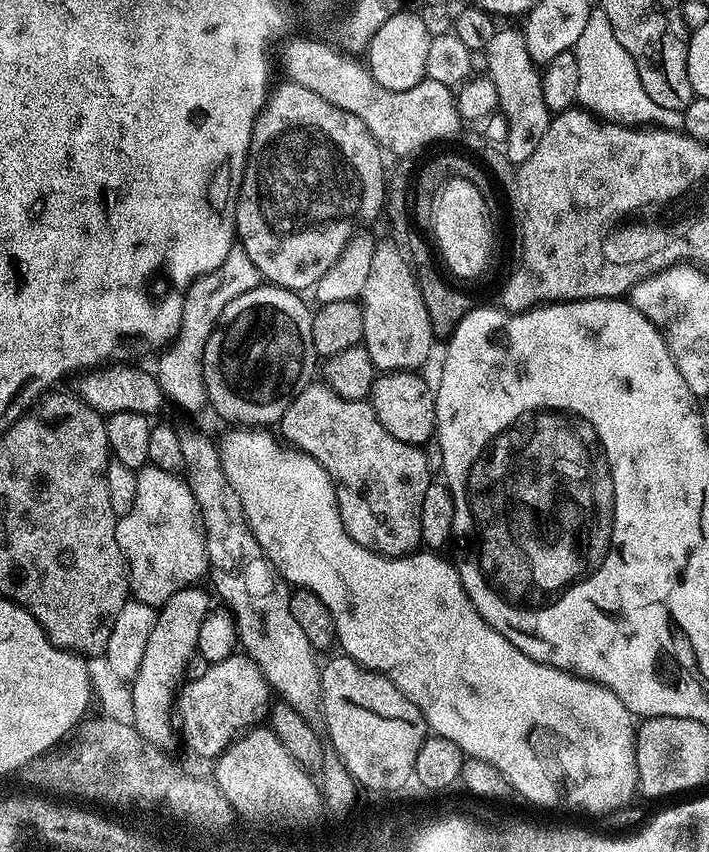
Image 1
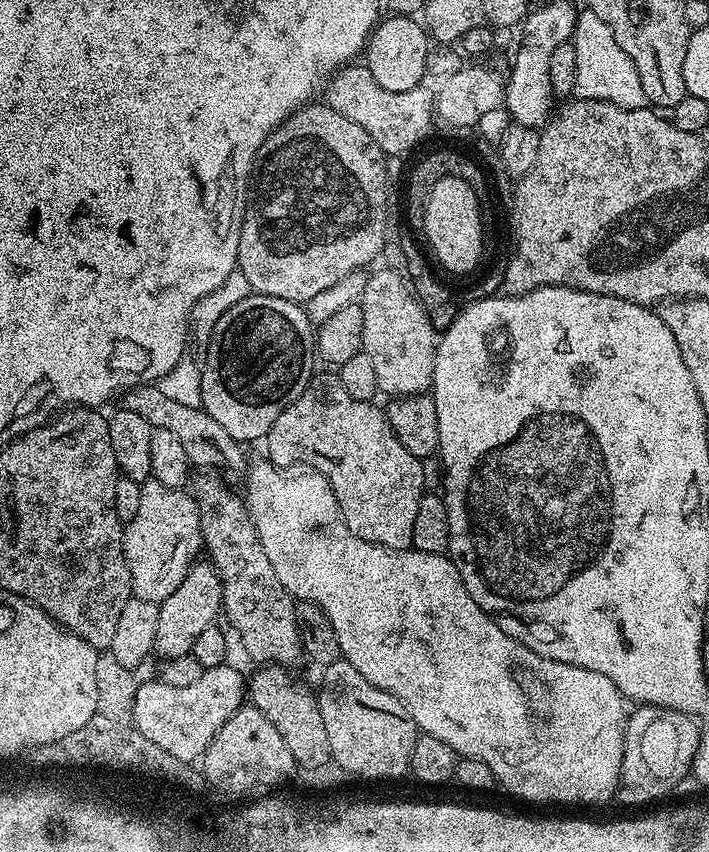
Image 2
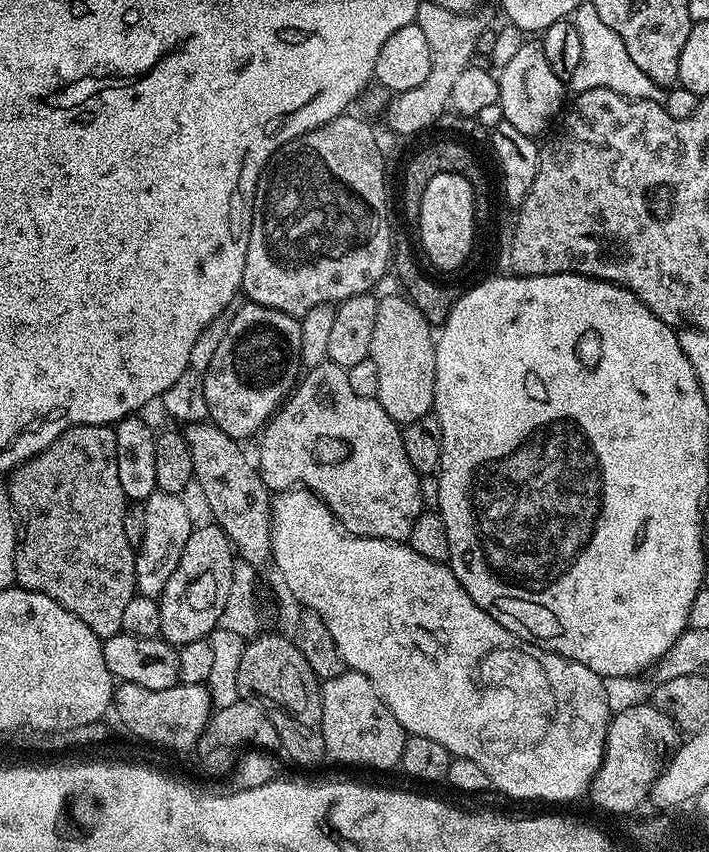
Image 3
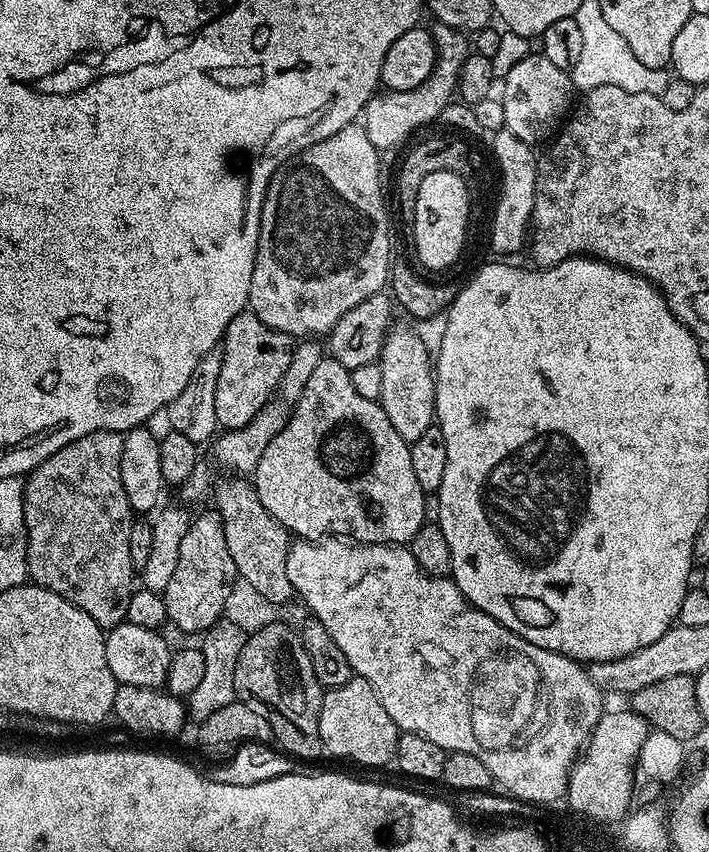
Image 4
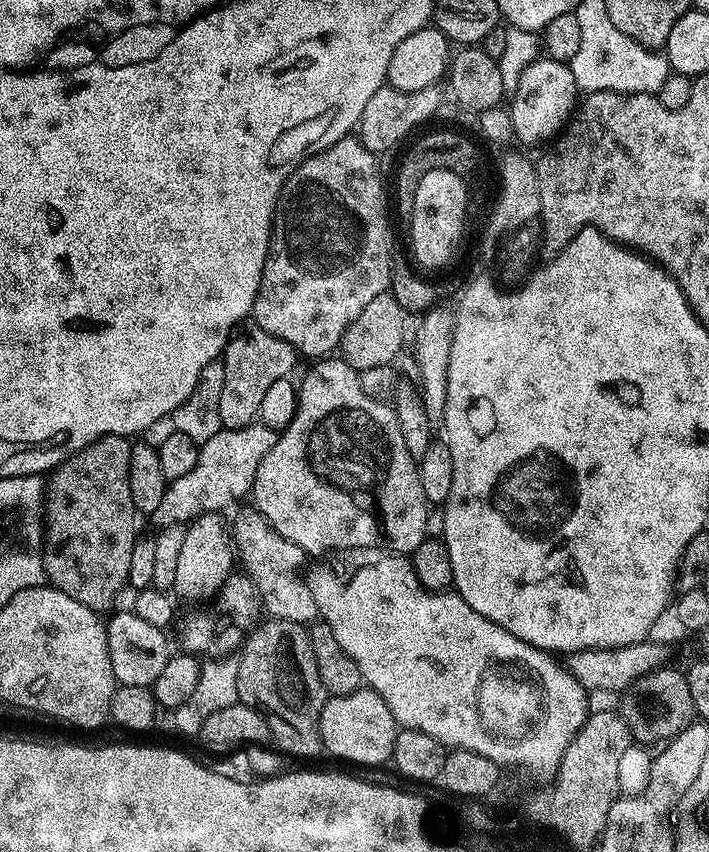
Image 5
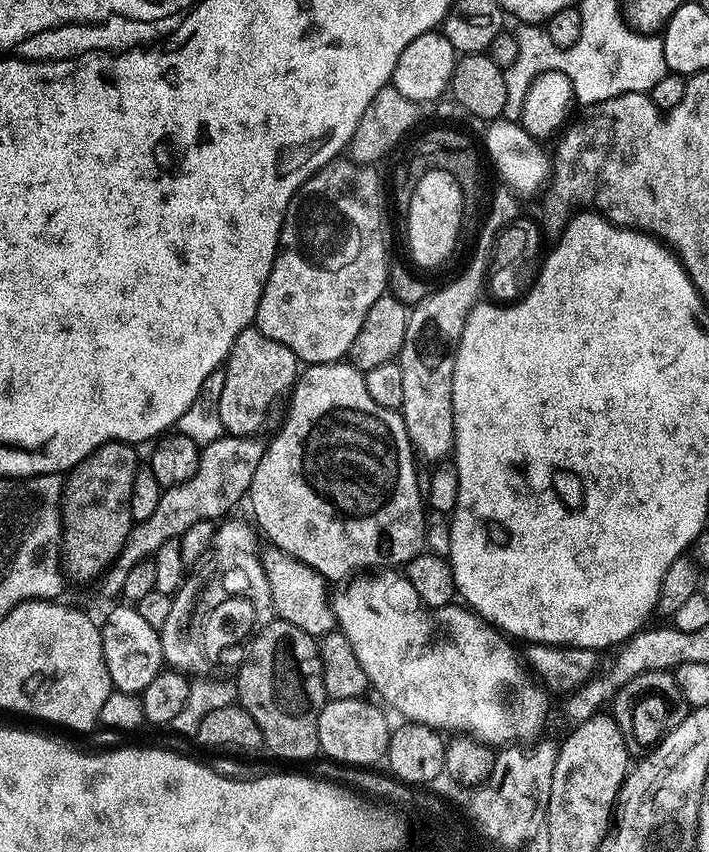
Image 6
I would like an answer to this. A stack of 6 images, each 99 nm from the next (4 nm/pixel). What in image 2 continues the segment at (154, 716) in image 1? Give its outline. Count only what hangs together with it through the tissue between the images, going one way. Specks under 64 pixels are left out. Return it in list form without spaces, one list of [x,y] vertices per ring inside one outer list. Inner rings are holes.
[[[197,562],[189,568],[186,578],[182,578],[182,586],[170,594],[170,598],[162,601],[158,610],[158,638],[155,655],[164,660],[173,660],[179,656],[189,655],[194,646],[194,638],[202,634],[202,630],[213,627],[217,623],[216,615],[222,612],[222,582],[216,567],[211,562]]]

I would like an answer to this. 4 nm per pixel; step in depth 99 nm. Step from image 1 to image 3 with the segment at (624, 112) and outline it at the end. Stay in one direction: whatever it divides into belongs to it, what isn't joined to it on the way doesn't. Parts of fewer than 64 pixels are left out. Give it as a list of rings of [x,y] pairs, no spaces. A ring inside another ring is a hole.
[[[591,2],[581,3],[574,13],[574,23],[582,34],[582,62],[578,62],[578,70],[574,70],[571,83],[576,84],[577,93],[586,90],[614,90],[618,94],[628,97],[630,100],[655,100],[659,101],[662,90],[646,74],[642,74],[642,69],[634,63],[634,58],[630,58],[630,53],[626,51],[626,46],[602,18],[598,18],[598,10],[594,10]]]

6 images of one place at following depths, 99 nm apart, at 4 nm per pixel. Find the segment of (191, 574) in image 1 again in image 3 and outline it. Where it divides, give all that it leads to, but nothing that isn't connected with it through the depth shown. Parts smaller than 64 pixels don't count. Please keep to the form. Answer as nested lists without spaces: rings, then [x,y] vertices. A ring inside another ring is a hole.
[[[157,490],[150,498],[143,501],[146,510],[146,534],[136,552],[136,591],[142,596],[159,598],[166,590],[166,582],[174,570],[178,570],[178,558],[182,558],[182,546],[190,538],[194,527],[192,516],[181,497],[175,492]]]

